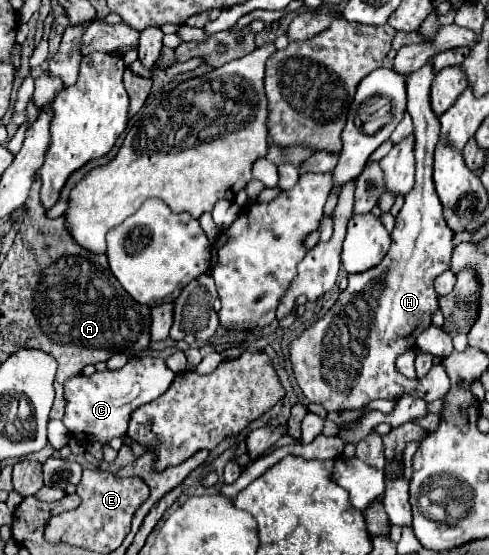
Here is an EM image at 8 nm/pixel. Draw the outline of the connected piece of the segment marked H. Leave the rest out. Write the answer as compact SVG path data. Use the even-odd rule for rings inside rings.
M428 61L422 69L406 75L408 113L412 115L414 135L416 135L416 183L414 189L406 195L404 207L396 215L396 227L392 231L392 245L388 253L376 267L364 273L348 275L348 287L340 293L336 305L290 343L290 363L302 393L312 403L320 403L322 407L326 407L326 411L352 411L368 405L374 399L398 401L406 394L423 396L423 398L429 394L429 401L426 402L431 403L444 398L451 385L441 364L433 365L429 374L420 380L404 377L396 367L396 359L408 349L414 349L416 337L432 325L432 315L438 311L438 295L434 291L434 279L448 269L452 247L454 247L454 233L452 229L448 229L442 217L442 205L432 181L434 149L440 137L440 119L430 105L430 89L434 77L436 71L432 67L432 61Z

